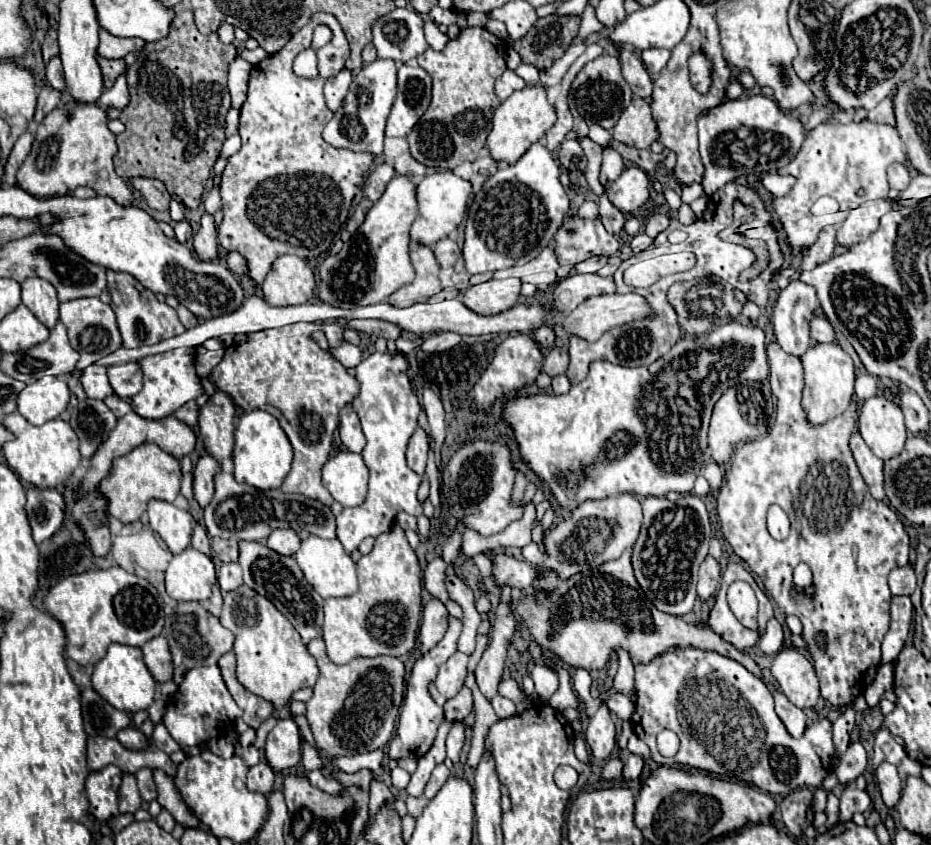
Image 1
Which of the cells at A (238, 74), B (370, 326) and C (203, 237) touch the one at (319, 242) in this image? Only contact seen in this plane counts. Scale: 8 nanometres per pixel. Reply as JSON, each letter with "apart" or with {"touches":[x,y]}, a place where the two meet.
{"A":{"touches":[246,88]},"B":"apart","C":{"touches":[217,238]}}

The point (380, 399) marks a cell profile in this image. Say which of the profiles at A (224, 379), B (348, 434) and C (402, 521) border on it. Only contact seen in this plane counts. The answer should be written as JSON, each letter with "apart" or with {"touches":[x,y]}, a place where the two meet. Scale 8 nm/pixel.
{"A":{"touches":[359,388]},"B":{"touches":[360,425]},"C":{"touches":[404,511]}}

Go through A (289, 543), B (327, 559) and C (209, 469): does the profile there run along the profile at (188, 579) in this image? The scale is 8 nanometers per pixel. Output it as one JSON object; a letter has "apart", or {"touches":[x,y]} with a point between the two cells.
{"A":"apart","B":"apart","C":"apart"}

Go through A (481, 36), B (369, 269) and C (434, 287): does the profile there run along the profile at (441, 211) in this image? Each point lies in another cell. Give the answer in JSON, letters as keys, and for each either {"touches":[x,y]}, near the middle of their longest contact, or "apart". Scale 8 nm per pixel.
{"A":{"touches":[444,169]},"B":{"touches":[417,213]},"C":{"touches":[422,244]}}

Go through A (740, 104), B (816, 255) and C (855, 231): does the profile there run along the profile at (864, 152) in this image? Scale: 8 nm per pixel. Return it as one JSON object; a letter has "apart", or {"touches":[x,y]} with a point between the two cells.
{"A":{"touches":[796,154]},"B":{"touches":[815,241]},"C":{"touches":[868,200]}}

